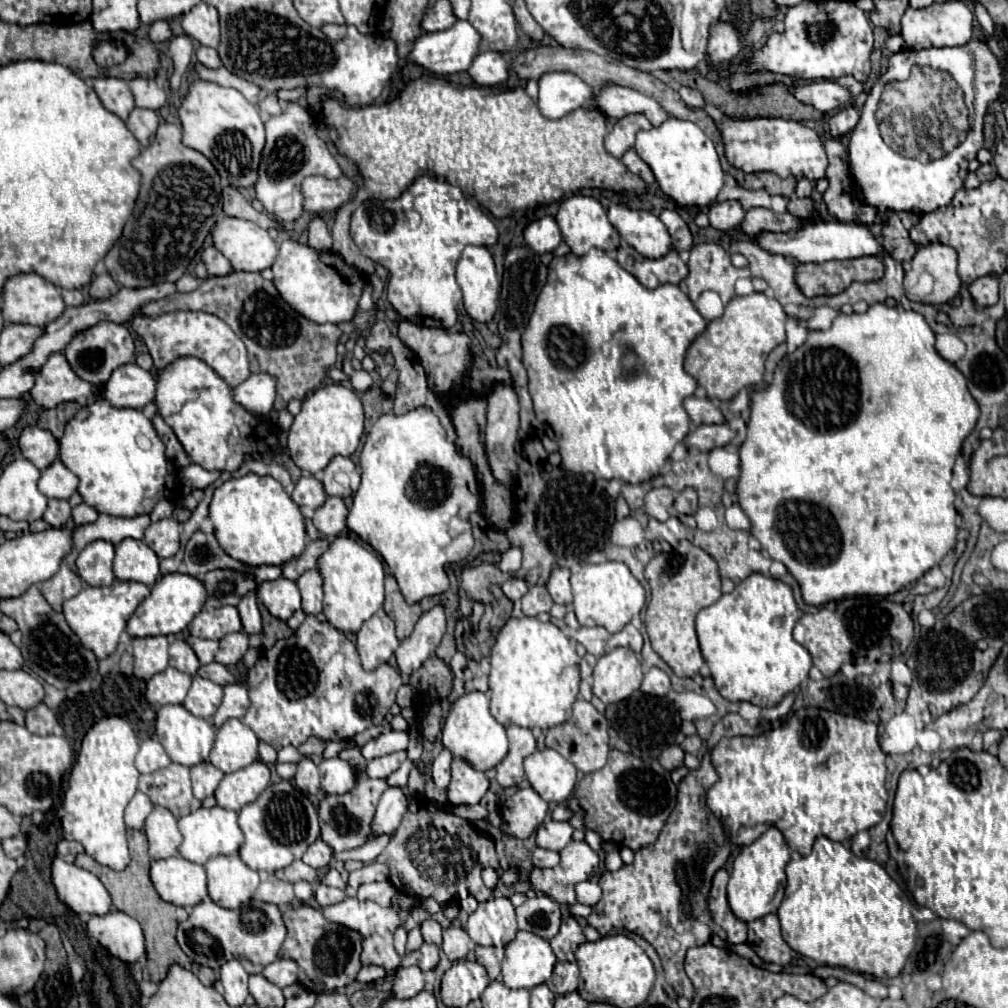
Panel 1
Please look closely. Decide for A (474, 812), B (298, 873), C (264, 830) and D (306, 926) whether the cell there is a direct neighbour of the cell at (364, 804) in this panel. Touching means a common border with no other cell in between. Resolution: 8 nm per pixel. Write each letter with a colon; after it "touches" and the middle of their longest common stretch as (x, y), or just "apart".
A: apart
B: apart
C: touches (319, 822)
D: apart

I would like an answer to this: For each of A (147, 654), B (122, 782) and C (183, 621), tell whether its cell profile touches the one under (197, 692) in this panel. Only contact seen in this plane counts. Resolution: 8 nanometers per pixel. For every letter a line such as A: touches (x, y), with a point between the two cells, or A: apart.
A: apart
B: apart
C: apart

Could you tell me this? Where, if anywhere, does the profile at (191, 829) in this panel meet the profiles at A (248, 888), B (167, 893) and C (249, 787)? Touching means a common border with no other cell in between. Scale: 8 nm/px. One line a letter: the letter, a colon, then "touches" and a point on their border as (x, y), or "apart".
A: touches (219, 855)
B: touches (190, 860)
C: touches (226, 808)

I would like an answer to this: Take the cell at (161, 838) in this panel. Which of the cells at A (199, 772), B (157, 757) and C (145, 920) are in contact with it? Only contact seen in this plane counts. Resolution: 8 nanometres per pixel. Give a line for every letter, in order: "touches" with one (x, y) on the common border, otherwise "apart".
A: apart
B: apart
C: touches (147, 844)

